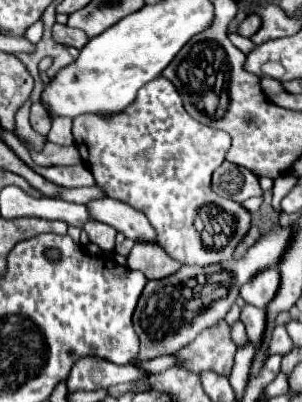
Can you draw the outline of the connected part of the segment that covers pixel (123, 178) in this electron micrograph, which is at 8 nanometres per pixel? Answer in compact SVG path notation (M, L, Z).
M159 76L153 82L147 82L139 90L137 102L133 102L125 114L119 114L109 122L101 122L101 118L93 118L91 114L75 118L73 138L83 164L89 166L95 176L97 186L105 190L107 196L141 210L155 228L157 242L171 258L187 266L211 266L233 258L235 248L251 228L251 212L243 204L221 198L211 190L211 174L223 164L231 138L221 130L201 126L193 120L185 112L179 92L167 78Z

